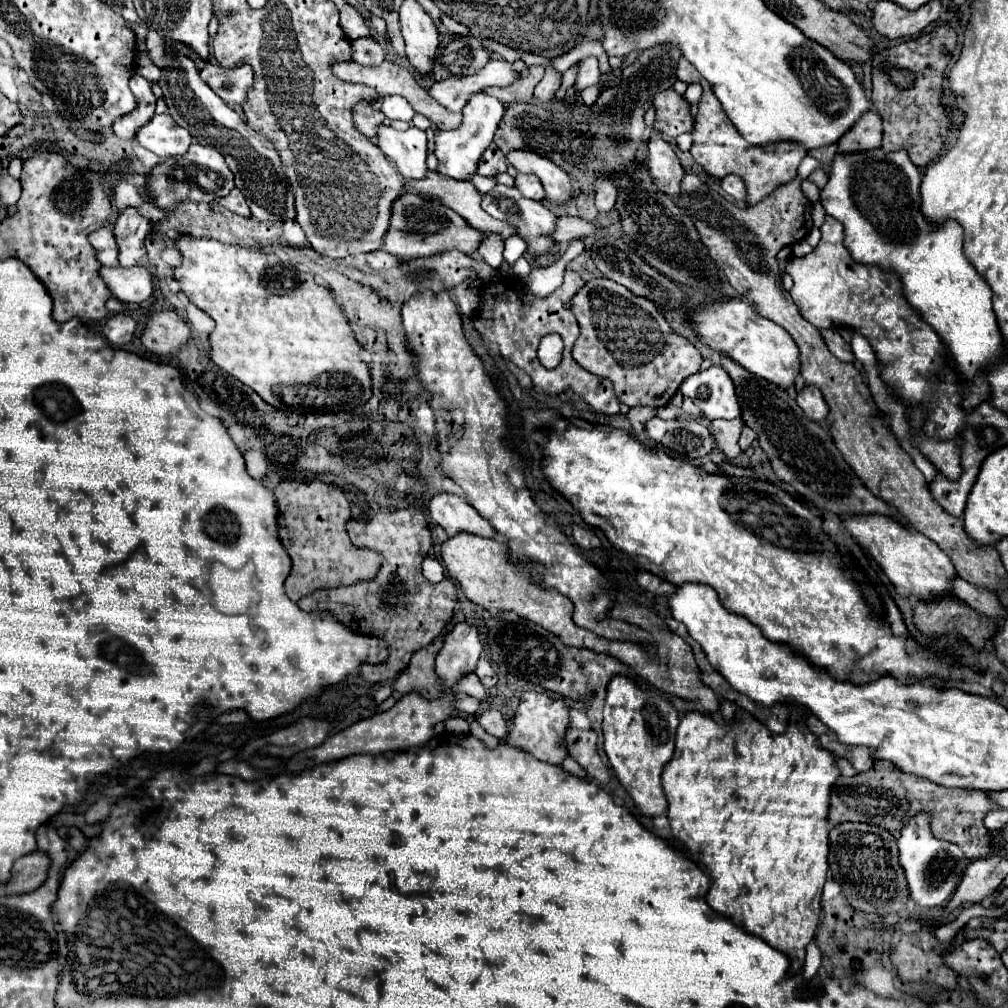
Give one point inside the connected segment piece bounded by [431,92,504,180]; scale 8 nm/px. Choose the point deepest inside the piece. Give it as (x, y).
(458, 150)

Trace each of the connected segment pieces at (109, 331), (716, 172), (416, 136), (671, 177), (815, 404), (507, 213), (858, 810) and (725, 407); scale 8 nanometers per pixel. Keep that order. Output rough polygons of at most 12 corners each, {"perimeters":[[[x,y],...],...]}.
{"perimeters":[[[114,314],[104,324],[112,346],[134,338],[136,322],[128,314]],[[686,58],[676,76],[704,88],[690,154],[714,178],[738,174],[748,204],[795,178],[808,152],[748,144]],[[386,124],[376,134],[380,150],[404,178],[426,174],[426,134],[398,132]],[[656,130],[648,140],[648,168],[662,192],[680,196],[684,170]],[[806,386],[796,402],[812,422],[828,418],[822,392]],[[496,184],[482,206],[506,220],[532,260],[554,256],[558,216],[516,186]],[[876,760],[838,778],[828,824],[896,832],[924,810],[966,858],[990,856],[980,790],[944,788]],[[720,366],[680,386],[708,420],[740,416],[734,382]]]}

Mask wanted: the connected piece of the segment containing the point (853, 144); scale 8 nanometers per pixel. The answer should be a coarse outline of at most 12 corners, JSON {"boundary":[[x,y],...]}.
{"boundary":[[868,110],[838,140],[838,152],[882,142],[882,120]]}

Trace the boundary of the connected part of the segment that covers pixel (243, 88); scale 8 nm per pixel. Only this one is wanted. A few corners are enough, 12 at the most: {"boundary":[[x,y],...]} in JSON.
{"boundary":[[208,64],[200,76],[230,106],[248,100],[252,66]]}

